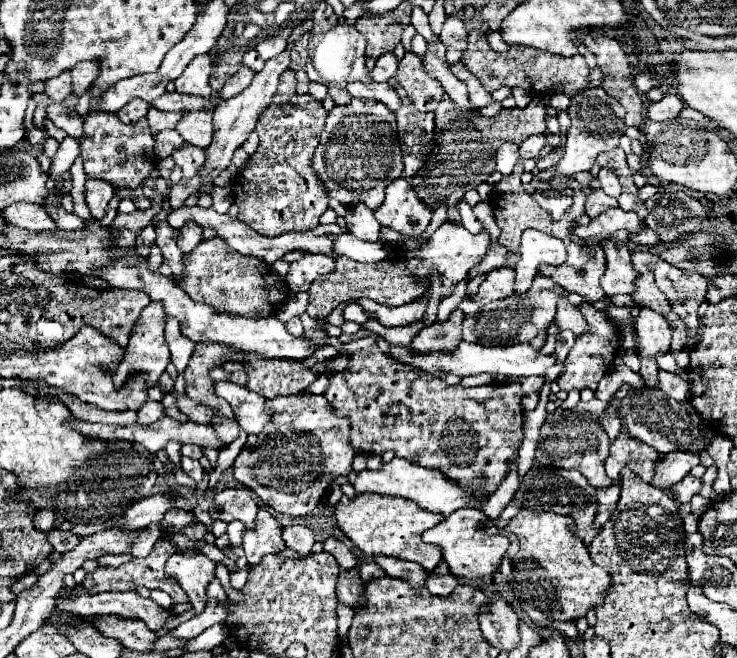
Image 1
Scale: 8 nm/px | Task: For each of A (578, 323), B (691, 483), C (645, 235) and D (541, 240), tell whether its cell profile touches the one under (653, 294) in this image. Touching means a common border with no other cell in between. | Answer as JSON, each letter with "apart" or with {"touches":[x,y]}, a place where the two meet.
{"A":"apart","B":"apart","C":"apart","D":"apart"}

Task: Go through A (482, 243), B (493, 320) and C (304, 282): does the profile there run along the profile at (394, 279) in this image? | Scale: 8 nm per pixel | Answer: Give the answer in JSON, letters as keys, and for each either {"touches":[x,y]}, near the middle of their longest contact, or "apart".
{"A":{"touches":[409,271]},"B":"apart","C":{"touches":[322,274]}}

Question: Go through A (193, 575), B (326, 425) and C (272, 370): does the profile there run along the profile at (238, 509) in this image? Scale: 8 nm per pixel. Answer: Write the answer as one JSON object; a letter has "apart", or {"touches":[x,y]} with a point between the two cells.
{"A":"apart","B":{"touches":[244,488]},"C":"apart"}

